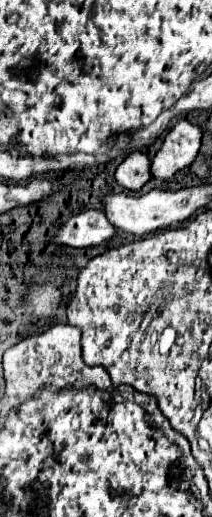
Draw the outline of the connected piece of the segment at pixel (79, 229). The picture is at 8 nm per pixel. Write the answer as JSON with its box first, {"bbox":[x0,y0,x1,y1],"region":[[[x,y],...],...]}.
{"bbox":[55,208,117,248],"region":[[[91,208],[91,210],[79,212],[77,216],[61,224],[55,236],[55,242],[73,246],[73,248],[85,248],[85,246],[97,246],[113,238],[115,232],[117,228],[105,218],[105,214],[101,210]]]}

